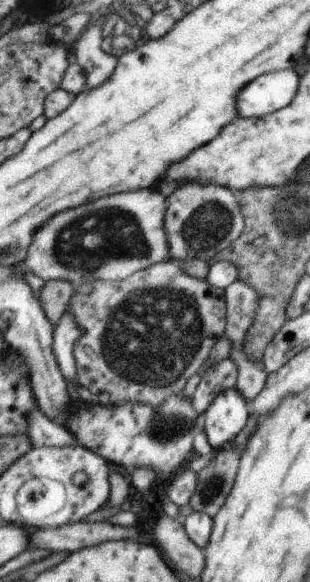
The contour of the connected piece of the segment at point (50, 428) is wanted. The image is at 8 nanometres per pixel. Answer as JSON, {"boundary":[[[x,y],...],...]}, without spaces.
{"boundary":[[[40,403],[36,405],[34,411],[30,411],[26,415],[26,419],[28,419],[30,437],[32,437],[36,449],[42,449],[42,447],[72,447],[72,445],[78,445],[78,439],[70,433],[70,429],[64,427],[64,425],[60,425],[58,421],[52,421],[40,409]]]}

